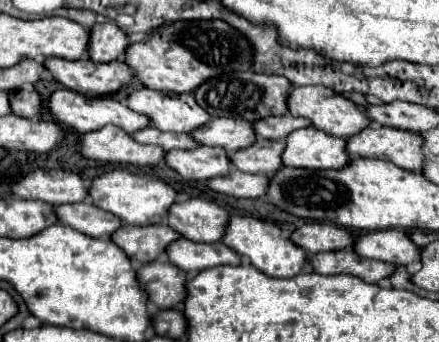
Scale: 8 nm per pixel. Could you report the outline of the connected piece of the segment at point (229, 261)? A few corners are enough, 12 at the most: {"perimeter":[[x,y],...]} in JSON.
{"perimeter":[[177,239],[167,257],[189,275],[239,265],[243,259],[225,243]]}

